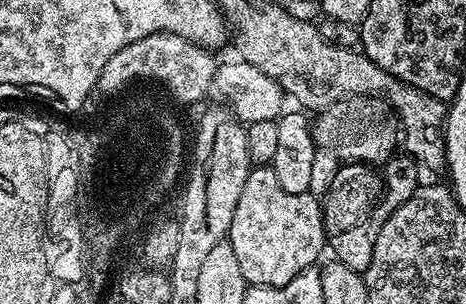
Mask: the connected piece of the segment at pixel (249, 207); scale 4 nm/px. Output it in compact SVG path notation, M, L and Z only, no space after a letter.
M272 167L250 168L227 240L239 259L246 286L283 287L303 270L314 268L322 260L321 252L326 252L322 202L310 192L291 195L283 191Z

